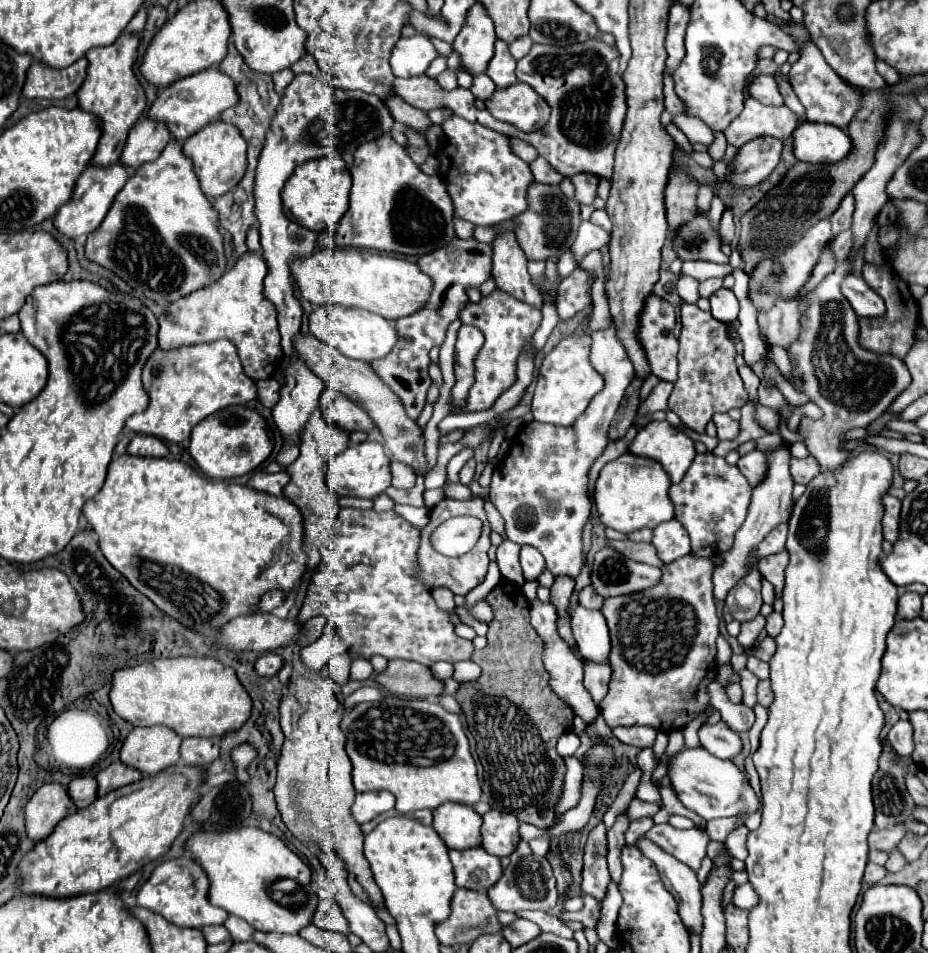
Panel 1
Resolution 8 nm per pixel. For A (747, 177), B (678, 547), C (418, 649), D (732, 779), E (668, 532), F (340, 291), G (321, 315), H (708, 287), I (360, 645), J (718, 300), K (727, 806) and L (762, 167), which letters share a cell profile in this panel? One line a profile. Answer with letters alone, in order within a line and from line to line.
A L
B E
C I
D K
F
G
H
J

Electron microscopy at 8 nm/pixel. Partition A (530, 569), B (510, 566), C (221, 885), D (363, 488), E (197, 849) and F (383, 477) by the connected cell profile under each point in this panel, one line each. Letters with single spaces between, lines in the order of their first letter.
A
B
C E
D F

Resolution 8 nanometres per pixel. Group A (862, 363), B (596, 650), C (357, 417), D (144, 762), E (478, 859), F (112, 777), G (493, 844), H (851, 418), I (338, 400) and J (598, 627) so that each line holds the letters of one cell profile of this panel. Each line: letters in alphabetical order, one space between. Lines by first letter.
A H
B J
C I
D
E
F
G

